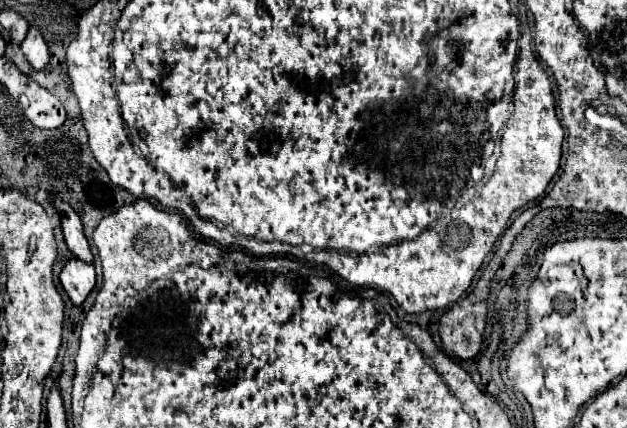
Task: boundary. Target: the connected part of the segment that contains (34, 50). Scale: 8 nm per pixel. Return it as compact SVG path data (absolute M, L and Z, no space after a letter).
M30 28L28 30L28 36L26 40L22 42L22 52L26 56L26 60L34 66L34 70L44 70L50 62L50 52L48 52L48 46L40 34L38 28Z

